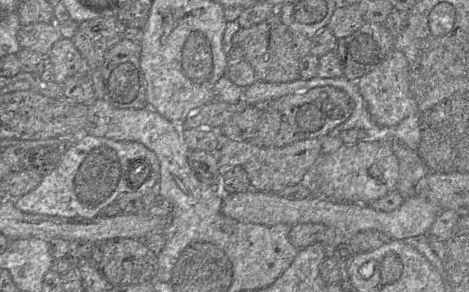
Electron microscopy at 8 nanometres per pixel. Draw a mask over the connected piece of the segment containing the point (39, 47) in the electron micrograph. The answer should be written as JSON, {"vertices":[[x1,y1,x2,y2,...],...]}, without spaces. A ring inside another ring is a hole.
{"vertices":[[41,22,22,25,17,33,21,48,48,56,52,46,62,38,55,22]]}

